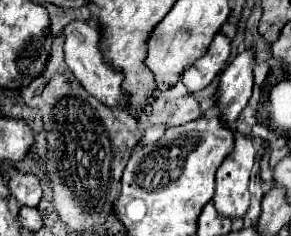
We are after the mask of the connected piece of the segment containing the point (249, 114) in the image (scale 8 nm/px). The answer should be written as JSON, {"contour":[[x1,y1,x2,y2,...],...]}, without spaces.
{"contour":[[254,85,252,96,248,100,248,106,244,108,244,112,238,116,238,120,234,122,234,128,246,136,250,136,250,128,257,124,257,107,259,104,259,98,261,96,261,87]]}

